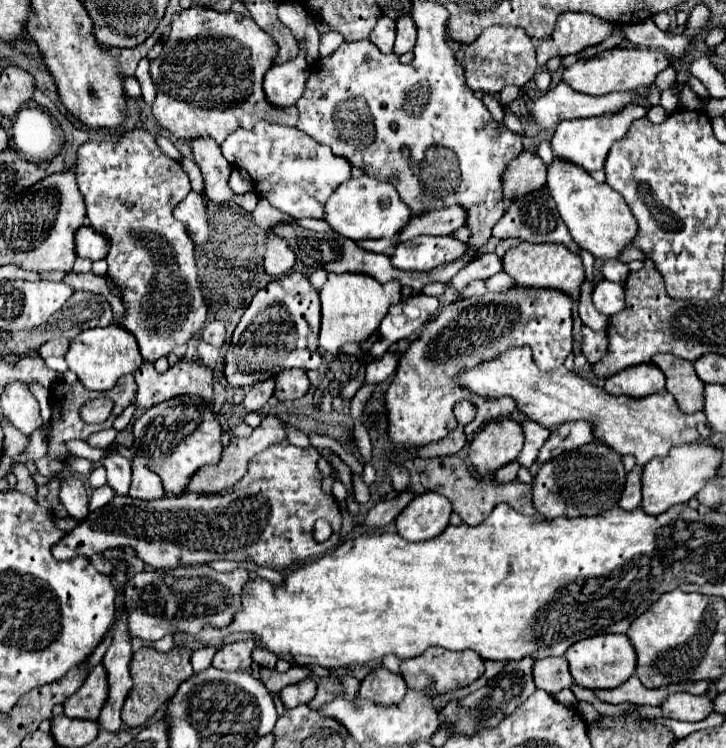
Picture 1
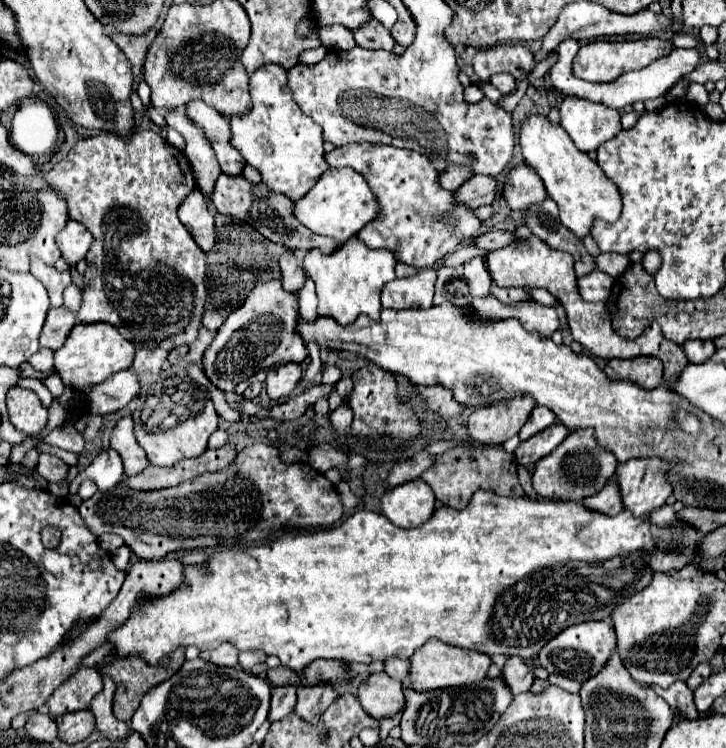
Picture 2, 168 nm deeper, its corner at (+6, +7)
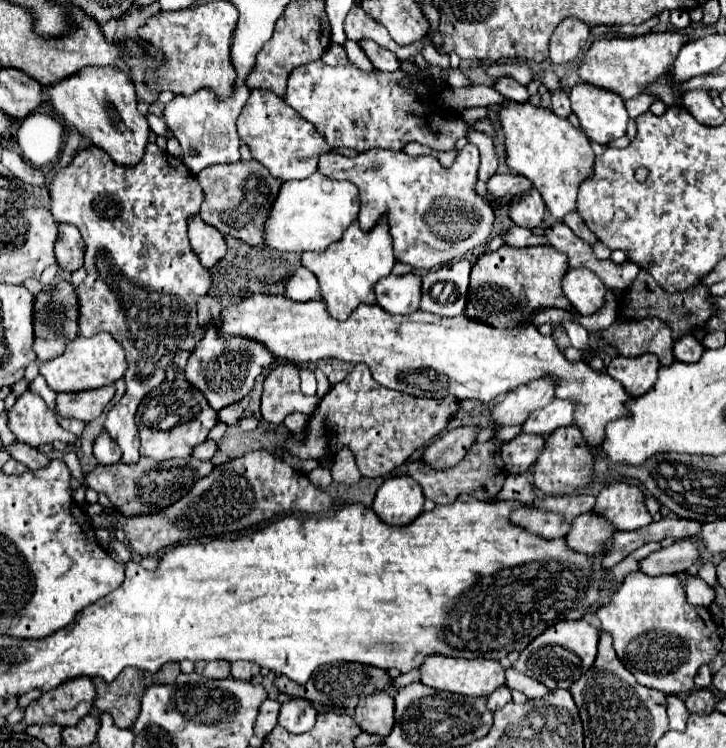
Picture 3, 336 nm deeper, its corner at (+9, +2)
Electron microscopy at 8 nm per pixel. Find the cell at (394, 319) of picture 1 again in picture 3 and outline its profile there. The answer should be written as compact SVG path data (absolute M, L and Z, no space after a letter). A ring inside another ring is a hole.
M389 274L375 284L377 304L389 314L411 314L419 308L421 278L417 274Z

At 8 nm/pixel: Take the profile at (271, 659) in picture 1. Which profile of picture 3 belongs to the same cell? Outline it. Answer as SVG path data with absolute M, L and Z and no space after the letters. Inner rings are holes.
M233 662L231 664L231 676L235 680L251 680L255 674L259 674L259 666L255 662Z

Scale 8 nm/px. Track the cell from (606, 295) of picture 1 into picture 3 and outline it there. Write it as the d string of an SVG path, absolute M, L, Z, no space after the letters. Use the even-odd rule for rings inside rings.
M569 268L561 286L579 314L595 314L605 304L607 286L589 268Z

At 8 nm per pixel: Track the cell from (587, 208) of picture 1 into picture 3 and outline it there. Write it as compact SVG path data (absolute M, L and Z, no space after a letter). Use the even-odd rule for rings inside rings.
M501 102L499 124L503 128L507 166L513 172L531 178L553 218L563 220L567 212L575 210L579 184L593 170L595 154L589 146L589 138L585 138L585 134L581 134L581 128L575 128L567 118L559 118L551 110L537 108L531 102Z

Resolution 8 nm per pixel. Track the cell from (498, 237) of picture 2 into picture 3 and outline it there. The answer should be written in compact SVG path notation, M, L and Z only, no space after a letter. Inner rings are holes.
M513 226L511 230L507 230L507 232L503 232L503 234L505 234L505 242L507 242L509 246L515 246L515 248L537 246L537 244L549 244L543 234L541 234L541 236L535 236L531 230L521 228L521 226Z

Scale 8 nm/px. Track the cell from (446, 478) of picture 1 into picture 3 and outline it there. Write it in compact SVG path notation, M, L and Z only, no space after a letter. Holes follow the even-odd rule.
M491 440L483 442L483 444L473 444L467 450L465 458L457 466L451 466L451 468L445 468L445 470L435 470L429 464L425 464L421 458L415 458L415 460L409 462L407 470L409 470L409 476L415 478L421 484L425 498L433 500L435 504L451 504L463 492L485 502L487 498L495 496L501 490L501 486L507 478L507 470L505 470L499 446Z

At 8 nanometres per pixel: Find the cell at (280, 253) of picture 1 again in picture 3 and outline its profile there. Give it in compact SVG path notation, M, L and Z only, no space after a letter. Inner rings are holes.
M299 268L287 282L285 282L285 296L289 296L291 300L315 300L321 298L319 292L319 282L315 278L315 274L311 274L307 268Z

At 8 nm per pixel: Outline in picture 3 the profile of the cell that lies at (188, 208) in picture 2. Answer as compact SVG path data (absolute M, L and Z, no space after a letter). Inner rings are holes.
M193 216L189 220L189 240L193 252L205 268L215 266L227 252L223 234L219 230L213 230L213 226L205 224L199 216Z

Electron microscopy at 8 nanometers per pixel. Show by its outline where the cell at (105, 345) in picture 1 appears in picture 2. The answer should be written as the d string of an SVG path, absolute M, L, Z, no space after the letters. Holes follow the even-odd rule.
M76 323L66 339L66 343L54 355L54 367L62 377L66 387L74 387L80 391L90 389L92 385L102 383L112 373L128 369L134 361L132 343L126 341L118 329L108 323Z

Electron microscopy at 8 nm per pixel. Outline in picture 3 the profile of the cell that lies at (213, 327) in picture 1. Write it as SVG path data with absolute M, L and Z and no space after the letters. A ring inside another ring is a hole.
M209 294L201 296L201 300L199 300L197 304L199 304L197 314L199 314L199 324L201 324L201 326L203 326L209 318L215 318L215 316L219 314L219 310L221 310L219 300L213 298L213 296L209 296Z

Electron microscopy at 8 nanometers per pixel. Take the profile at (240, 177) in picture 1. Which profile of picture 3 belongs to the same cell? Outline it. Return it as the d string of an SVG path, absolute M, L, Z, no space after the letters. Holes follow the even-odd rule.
M233 86L233 94L229 98L217 98L213 90L201 88L191 96L175 96L163 110L163 118L173 132L173 136L179 140L183 150L183 162L189 166L193 174L201 172L209 164L229 164L239 160L239 134L235 128L235 120L241 114L247 98L251 94L251 88L247 86Z

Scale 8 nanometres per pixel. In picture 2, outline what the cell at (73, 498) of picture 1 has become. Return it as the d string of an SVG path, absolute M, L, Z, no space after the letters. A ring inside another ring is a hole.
M40 453L40 461L36 465L36 471L48 481L48 483L64 483L68 477L68 465L48 453Z

